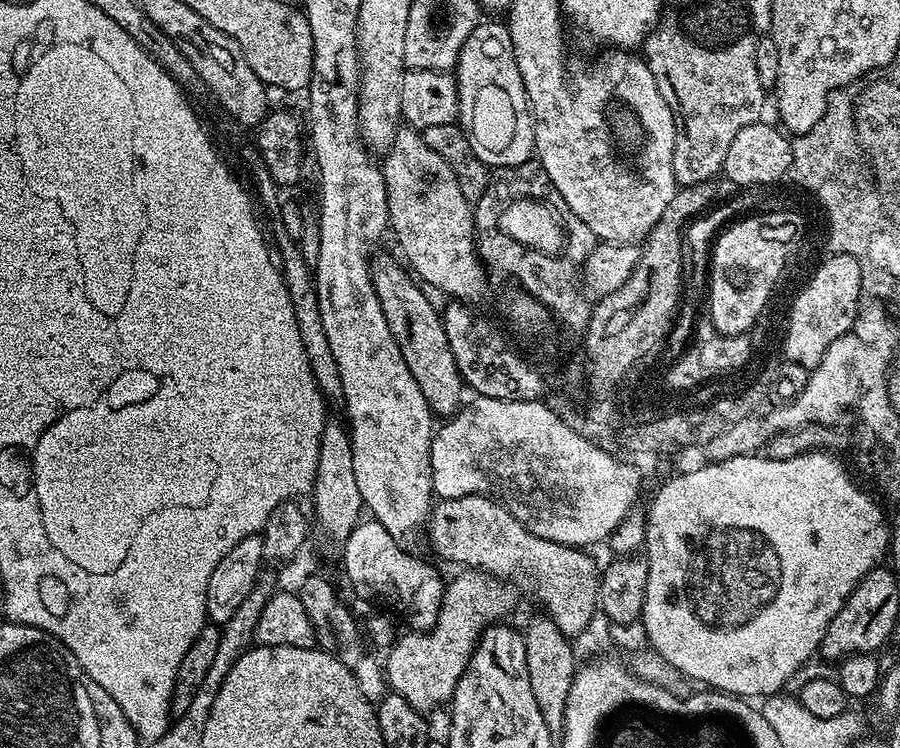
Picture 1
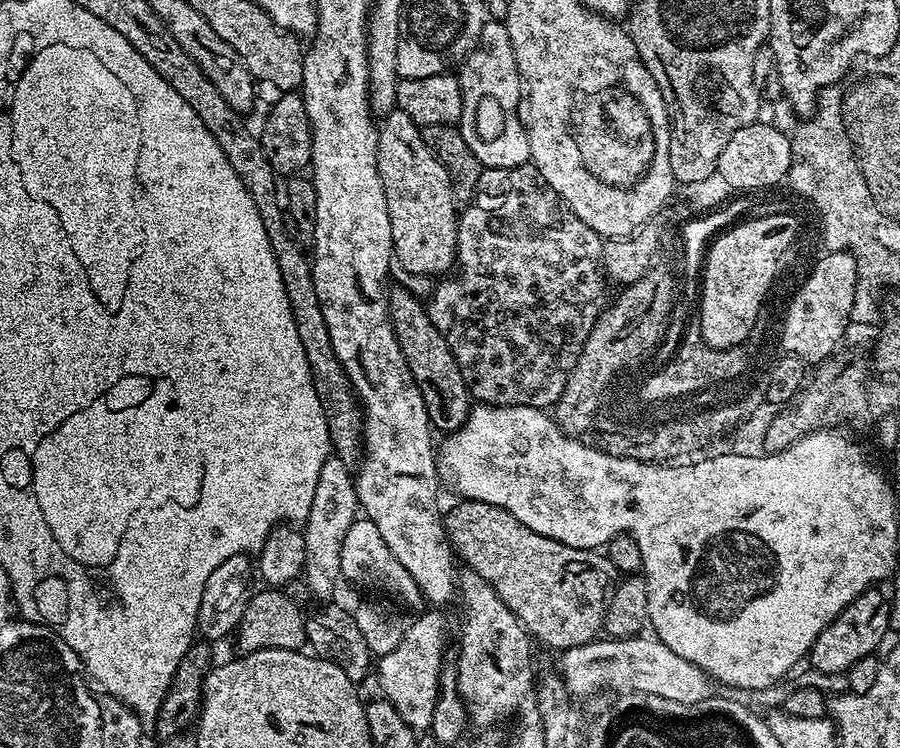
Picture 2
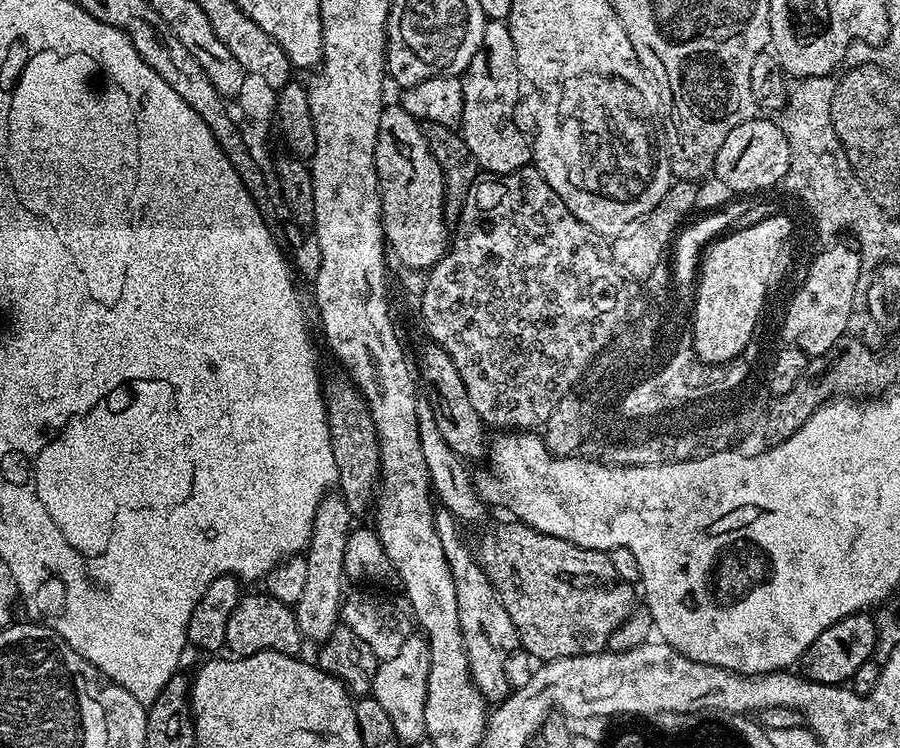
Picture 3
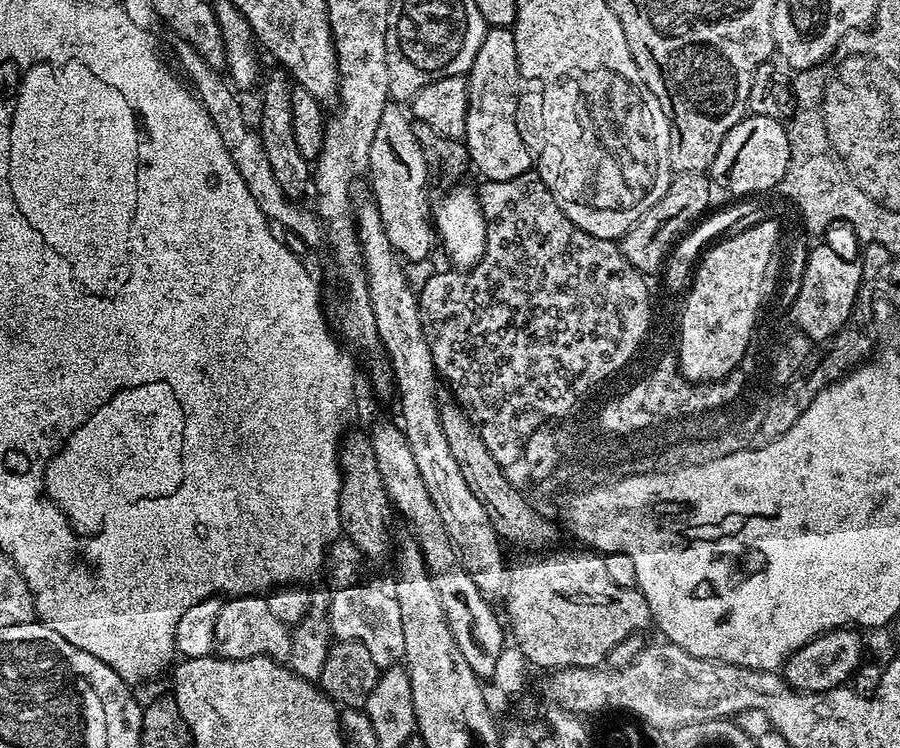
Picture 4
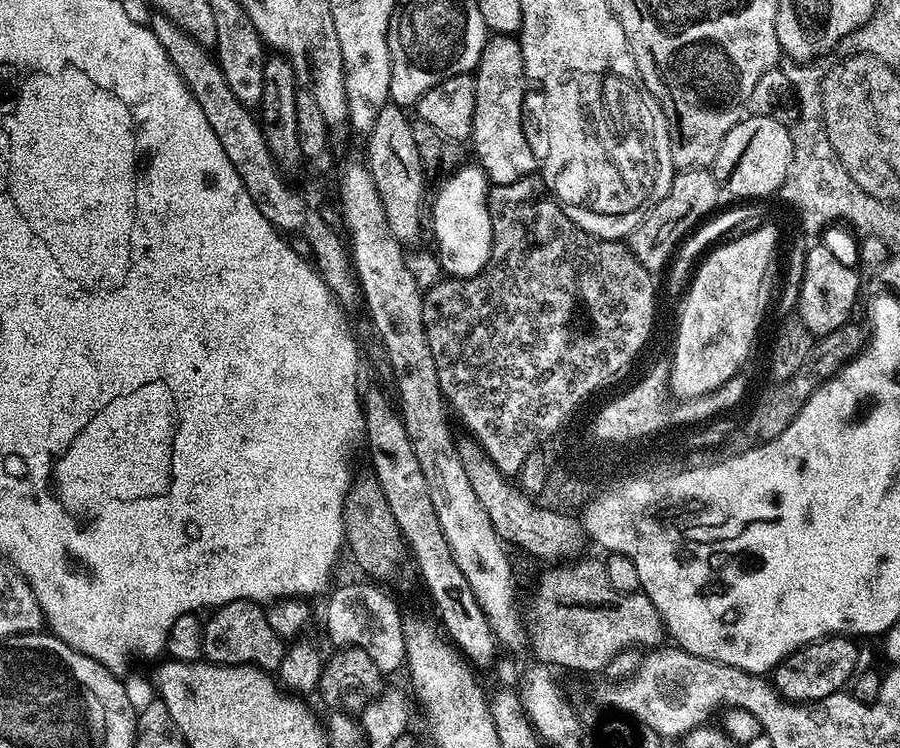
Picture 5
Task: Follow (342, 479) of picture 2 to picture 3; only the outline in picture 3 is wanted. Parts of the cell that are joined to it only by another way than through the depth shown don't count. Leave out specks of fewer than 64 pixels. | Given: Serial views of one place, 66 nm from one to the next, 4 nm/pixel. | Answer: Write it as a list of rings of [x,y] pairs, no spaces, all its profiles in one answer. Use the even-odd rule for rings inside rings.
[[[329,494],[318,506],[314,516],[312,537],[306,549],[306,586],[302,589],[302,598],[294,606],[298,630],[305,641],[313,640],[320,646],[331,636],[342,616],[342,597],[345,595],[344,559],[346,542],[354,524],[354,513],[339,495]]]

